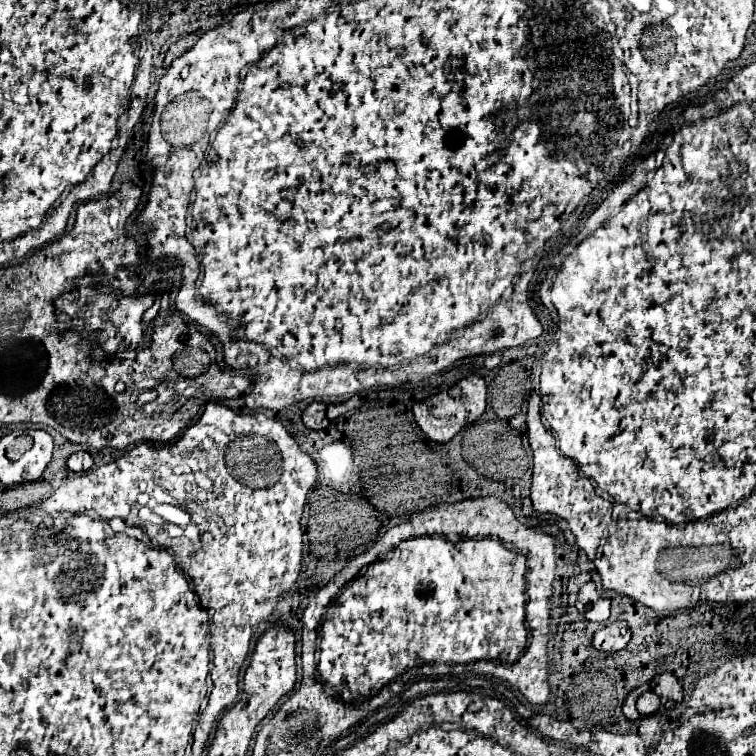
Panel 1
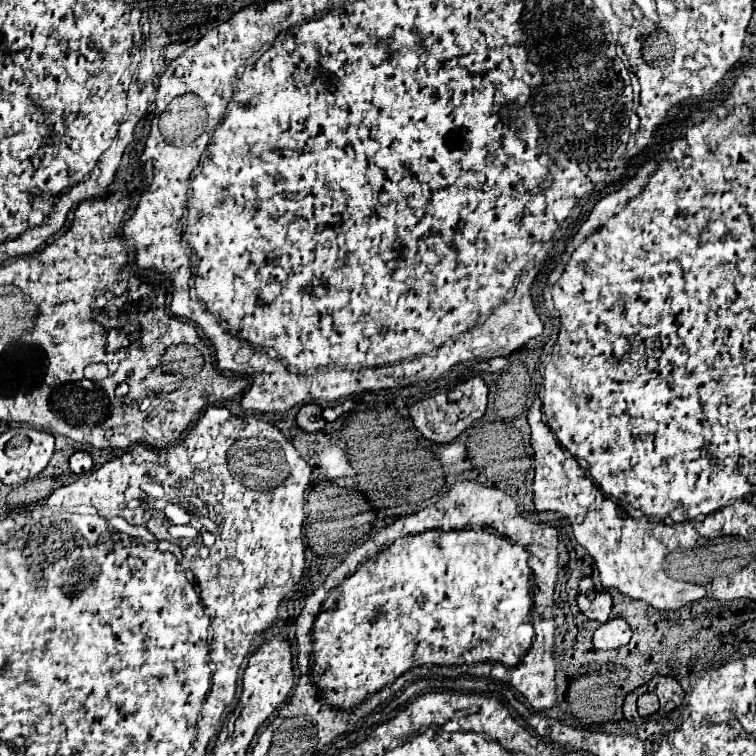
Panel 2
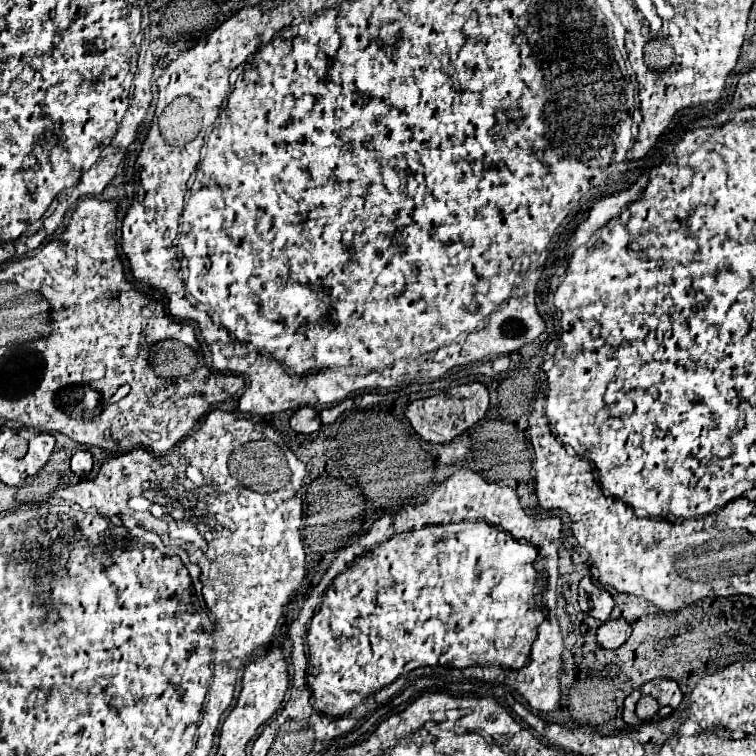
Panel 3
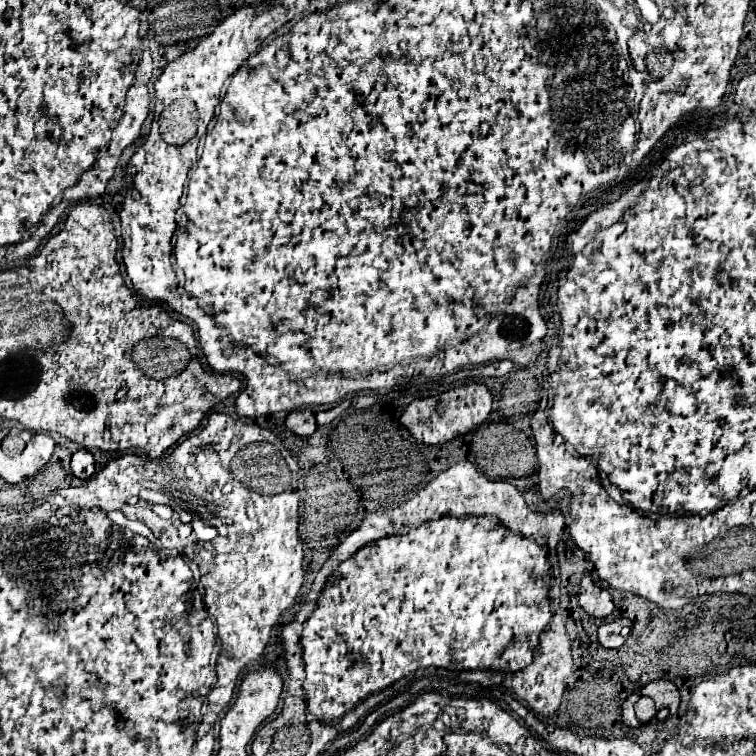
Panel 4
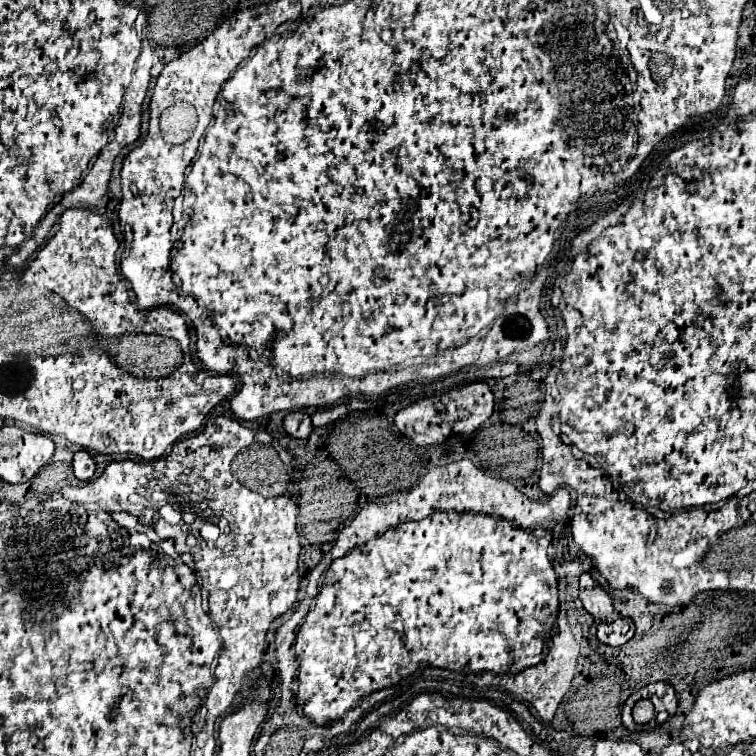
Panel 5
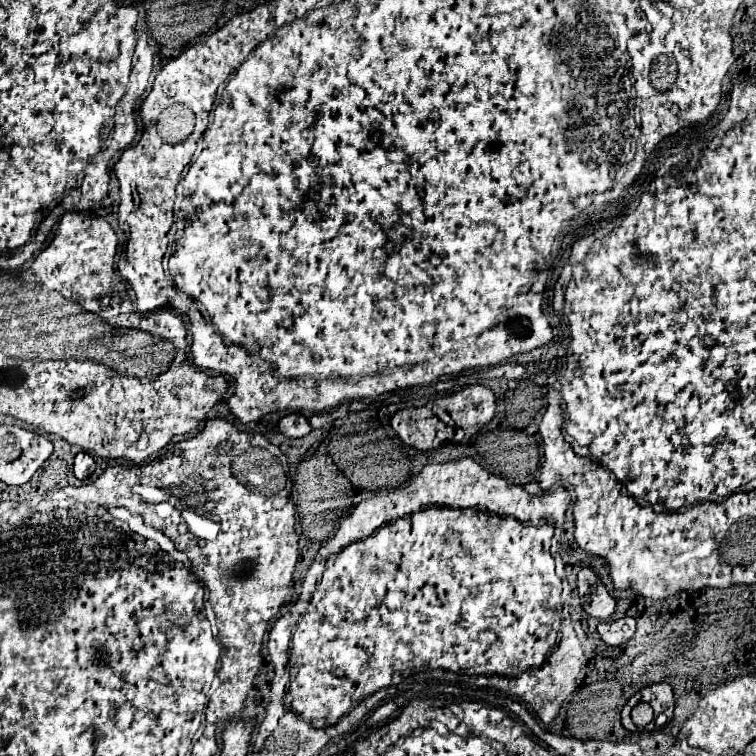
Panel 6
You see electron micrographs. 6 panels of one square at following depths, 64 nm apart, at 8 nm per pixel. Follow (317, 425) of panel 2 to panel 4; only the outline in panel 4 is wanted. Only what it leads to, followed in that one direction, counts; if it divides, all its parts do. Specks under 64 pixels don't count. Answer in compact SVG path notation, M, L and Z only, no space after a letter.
M298 410L298 412L290 412L286 418L286 428L290 432L294 432L296 436L312 436L316 430L316 422L314 422L314 414L310 410Z

